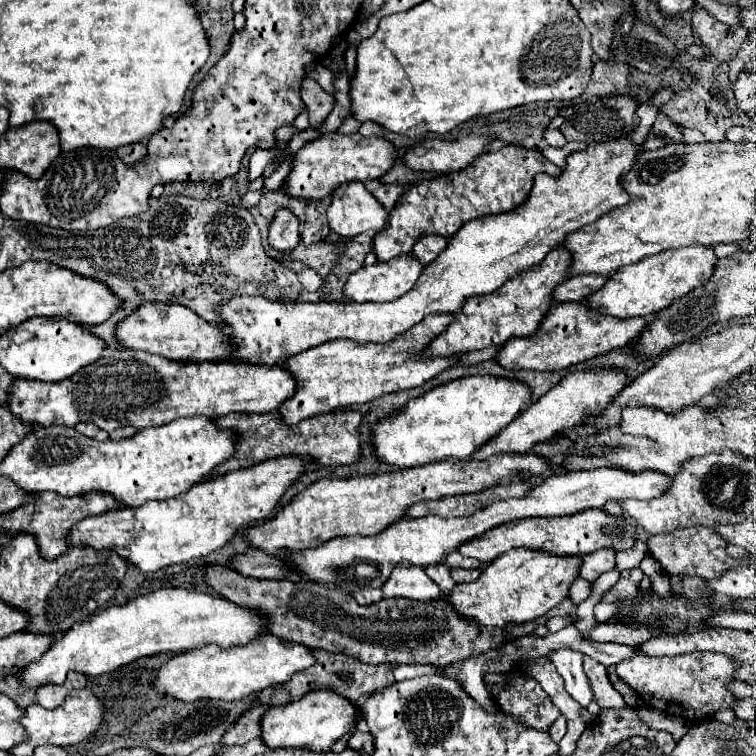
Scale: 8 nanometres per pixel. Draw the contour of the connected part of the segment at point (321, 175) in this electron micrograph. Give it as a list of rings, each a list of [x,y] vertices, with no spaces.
[[[337,132],[317,136],[309,140],[305,146],[301,146],[293,154],[293,166],[289,176],[283,182],[285,194],[293,198],[305,198],[305,200],[321,200],[325,196],[331,196],[333,190],[345,182],[365,182],[381,178],[397,160],[397,150],[391,142],[371,136],[365,138],[361,134],[343,136]]]

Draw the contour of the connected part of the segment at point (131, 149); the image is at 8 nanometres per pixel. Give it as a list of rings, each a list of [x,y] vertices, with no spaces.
[[[137,142],[137,144],[131,144],[131,146],[123,146],[123,148],[117,148],[117,156],[125,162],[125,164],[135,164],[139,160],[143,160],[147,154],[147,146]]]

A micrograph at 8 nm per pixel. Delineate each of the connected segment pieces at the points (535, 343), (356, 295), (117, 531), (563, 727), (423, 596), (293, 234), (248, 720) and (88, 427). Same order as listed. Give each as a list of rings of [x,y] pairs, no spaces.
[[[565,302],[553,306],[549,314],[545,314],[539,330],[527,338],[511,338],[497,352],[497,362],[507,370],[539,370],[539,372],[555,372],[561,368],[569,368],[581,362],[587,362],[599,354],[605,354],[613,348],[623,348],[639,336],[639,330],[647,326],[645,318],[611,318],[605,314],[595,314],[583,302]]]
[[[405,254],[389,262],[363,266],[345,282],[345,298],[351,302],[389,302],[413,288],[423,264]]]
[[[281,456],[249,466],[247,470],[235,470],[199,482],[177,498],[89,516],[69,530],[67,542],[77,548],[115,550],[115,554],[141,572],[157,572],[173,564],[189,562],[225,546],[239,528],[251,526],[249,522],[263,522],[269,518],[281,496],[307,464],[311,462],[301,456]]]
[[[561,714],[549,729],[551,739],[554,742],[558,743],[565,735],[566,730],[567,730],[567,721],[565,716]]]
[[[399,564],[381,590],[383,598],[411,598],[421,602],[429,602],[441,596],[439,586],[435,586],[425,570],[411,564]]]
[[[285,208],[277,210],[275,220],[269,224],[269,244],[283,254],[289,254],[299,244],[299,220],[295,214]]]
[[[251,706],[251,710],[247,710],[239,720],[233,722],[233,726],[229,726],[223,732],[221,742],[223,744],[245,744],[253,738],[259,738],[259,720],[265,710],[267,706]]]
[[[77,424],[75,428],[77,428],[81,434],[89,436],[89,438],[93,438],[93,440],[107,440],[107,438],[109,438],[109,434],[107,434],[105,430],[101,430],[99,426],[95,426],[95,424]]]

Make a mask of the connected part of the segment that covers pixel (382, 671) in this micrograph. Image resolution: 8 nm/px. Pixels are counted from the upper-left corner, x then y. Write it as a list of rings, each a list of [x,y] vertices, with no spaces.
[[[313,650],[315,654],[315,666],[301,670],[299,674],[293,674],[289,682],[283,686],[271,686],[263,690],[251,704],[267,704],[267,706],[281,706],[287,702],[293,702],[301,696],[305,696],[311,690],[333,690],[335,694],[341,694],[349,698],[355,706],[363,706],[363,702],[369,698],[371,692],[381,690],[385,686],[391,686],[395,682],[393,678],[393,666],[391,664],[365,664],[359,662],[359,658],[351,658],[347,654],[331,654],[327,650]]]

